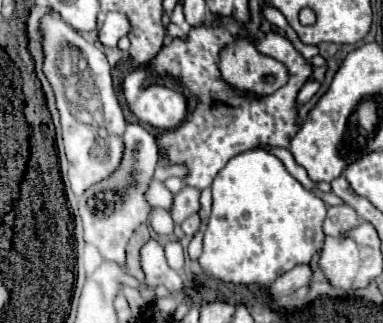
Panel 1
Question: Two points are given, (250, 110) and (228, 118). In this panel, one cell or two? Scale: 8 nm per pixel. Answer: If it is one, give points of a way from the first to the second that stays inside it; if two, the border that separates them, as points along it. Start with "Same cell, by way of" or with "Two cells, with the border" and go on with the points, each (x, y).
Same cell, by way of (238, 111)

